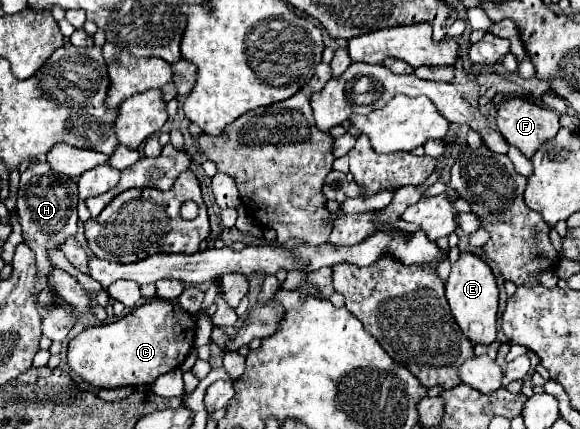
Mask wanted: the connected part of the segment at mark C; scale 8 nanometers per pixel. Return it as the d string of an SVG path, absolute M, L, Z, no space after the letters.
M152 299L142 307L132 309L126 317L88 327L68 343L66 363L86 383L98 389L112 389L122 385L150 385L158 375L182 365L192 349L196 319L184 313L178 303Z

